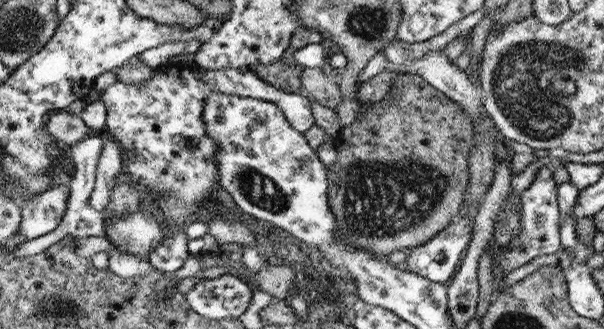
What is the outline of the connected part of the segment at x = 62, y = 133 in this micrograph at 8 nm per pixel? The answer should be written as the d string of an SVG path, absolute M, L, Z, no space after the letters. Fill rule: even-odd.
M63 109L49 117L47 131L55 141L62 145L74 145L85 140L89 134L89 128L79 115L73 115Z

